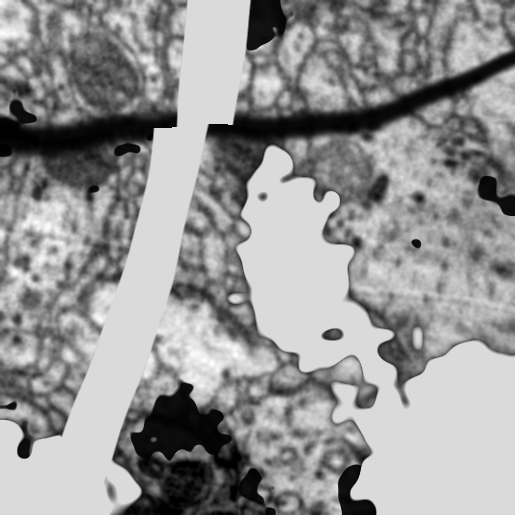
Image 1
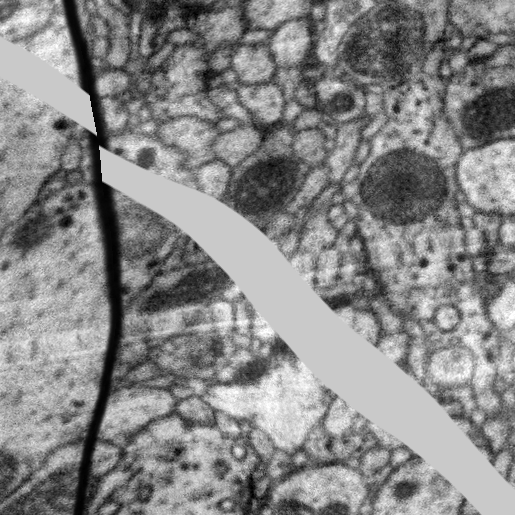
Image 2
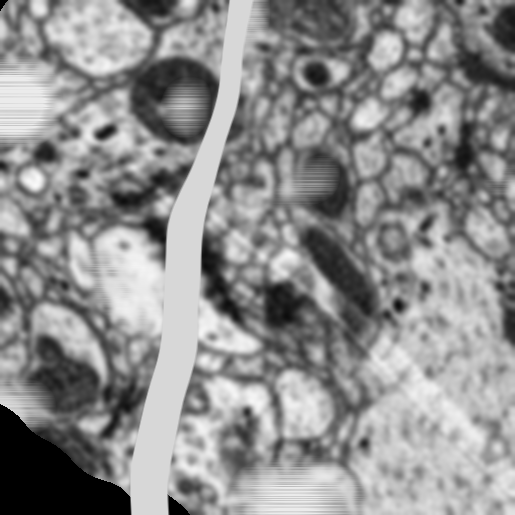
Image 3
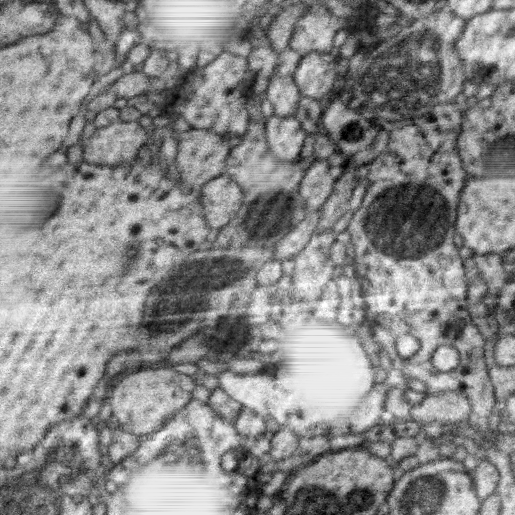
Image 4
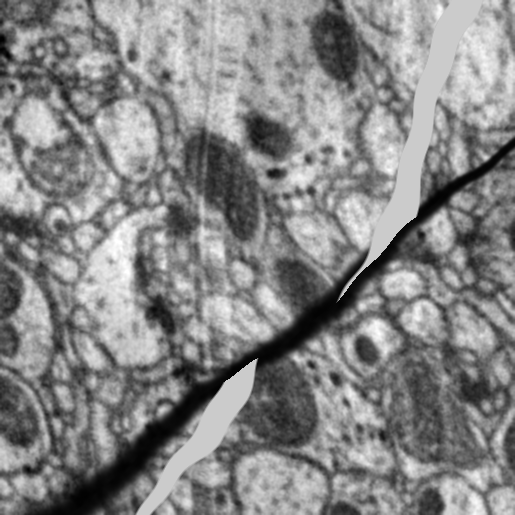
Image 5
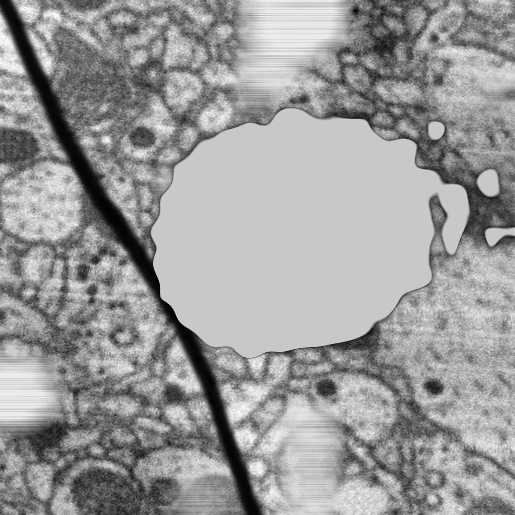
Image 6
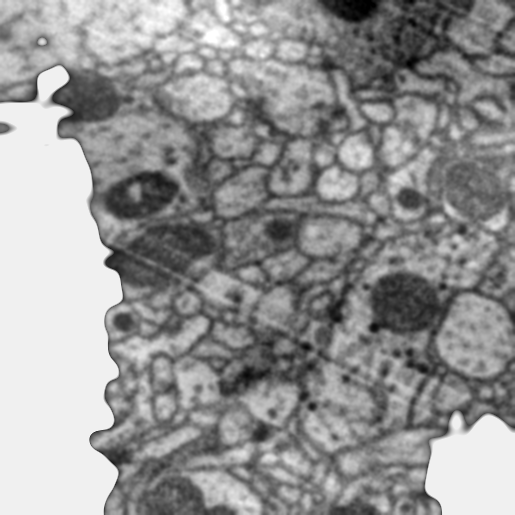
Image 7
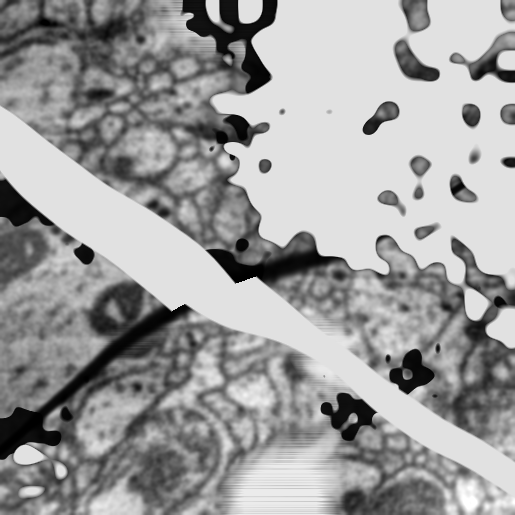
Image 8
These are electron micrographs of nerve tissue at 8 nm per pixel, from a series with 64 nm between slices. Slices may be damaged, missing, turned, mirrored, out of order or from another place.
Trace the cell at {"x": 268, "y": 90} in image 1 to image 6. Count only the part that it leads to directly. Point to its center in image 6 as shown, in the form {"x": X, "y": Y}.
{"x": 214, "y": 119}

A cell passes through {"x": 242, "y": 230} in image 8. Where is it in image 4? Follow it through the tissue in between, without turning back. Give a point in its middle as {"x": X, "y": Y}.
{"x": 221, "y": 198}

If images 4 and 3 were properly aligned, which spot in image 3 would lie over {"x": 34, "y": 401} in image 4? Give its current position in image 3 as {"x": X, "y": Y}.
{"x": 388, "y": 481}

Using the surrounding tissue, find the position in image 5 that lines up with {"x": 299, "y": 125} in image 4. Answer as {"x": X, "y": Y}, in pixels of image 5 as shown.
{"x": 373, "y": 293}

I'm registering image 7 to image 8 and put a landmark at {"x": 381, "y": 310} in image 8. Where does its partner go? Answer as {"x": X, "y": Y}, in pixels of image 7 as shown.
{"x": 322, "y": 395}

